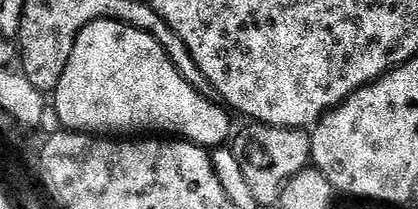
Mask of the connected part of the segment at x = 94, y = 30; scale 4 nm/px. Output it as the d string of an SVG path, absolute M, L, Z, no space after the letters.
M96 20L78 34L70 62L66 62L66 74L62 74L62 82L58 82L56 87L54 105L67 131L87 132L105 138L167 134L172 138L188 140L199 148L215 150L227 145L234 132L233 117L227 107L194 90L194 86L178 74L166 50L162 50L150 34L131 28L129 24L120 24L117 20Z

